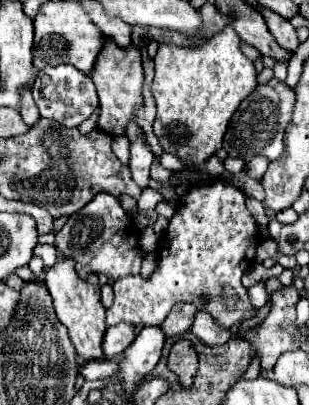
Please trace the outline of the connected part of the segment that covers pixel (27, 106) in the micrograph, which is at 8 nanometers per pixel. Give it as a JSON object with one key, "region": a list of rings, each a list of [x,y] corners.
{"region":[[[31,87],[23,89],[23,97],[21,97],[21,117],[23,117],[23,121],[29,127],[35,125],[37,119],[39,119],[39,111],[37,111],[37,107],[33,103],[33,97],[31,97]]]}

